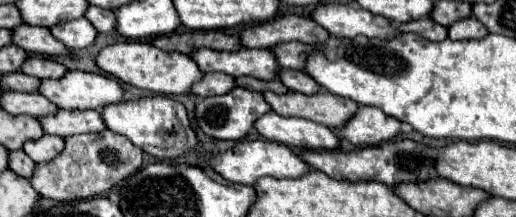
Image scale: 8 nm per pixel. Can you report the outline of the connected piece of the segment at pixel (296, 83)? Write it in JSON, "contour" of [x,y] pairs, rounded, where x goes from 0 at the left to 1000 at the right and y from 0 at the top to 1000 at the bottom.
{"contour":[[[547,313],[543,369],[570,424],[585,424],[585,433],[620,424],[620,396],[612,396],[612,369],[605,369],[605,350],[597,350],[593,332],[581,332],[581,323],[550,323]]]}

